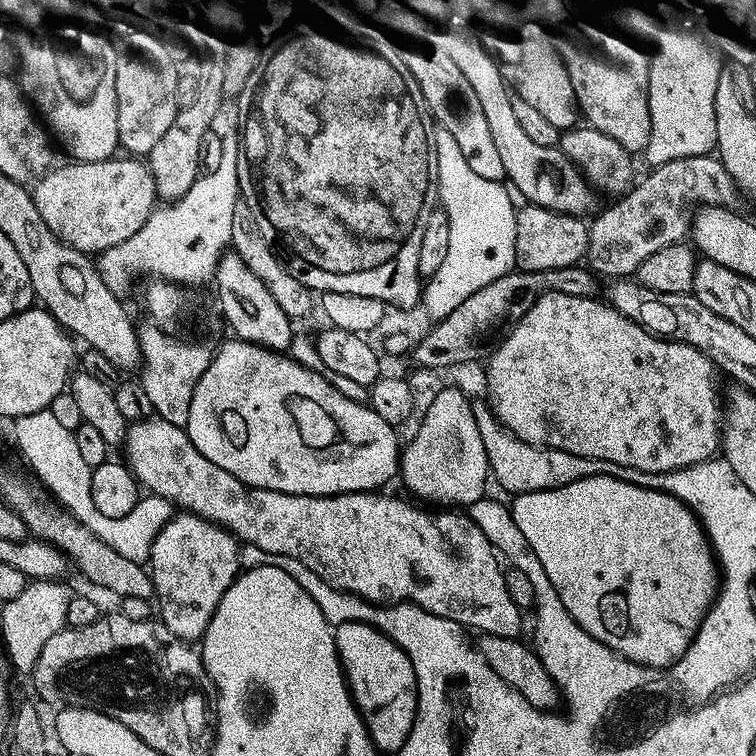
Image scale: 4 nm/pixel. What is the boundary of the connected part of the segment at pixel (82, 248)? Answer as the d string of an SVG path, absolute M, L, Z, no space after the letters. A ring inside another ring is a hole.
M113 158L103 160L102 162L68 162L65 168L59 168L59 166L53 167L31 185L32 201L34 202L34 206L38 208L38 214L42 216L42 222L50 228L58 239L62 242L66 242L76 251L85 252L87 254L99 254L112 246L117 246L118 243L133 237L133 235L145 225L153 209L157 207L158 197L156 194L156 183L154 182L152 171L149 170L147 163L140 158L124 158L128 160L120 159L121 158Z

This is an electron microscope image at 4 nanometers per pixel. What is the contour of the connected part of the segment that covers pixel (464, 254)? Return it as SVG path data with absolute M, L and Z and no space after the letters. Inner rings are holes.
M437 127L434 132L434 175L438 189L438 204L444 210L450 224L450 240L447 247L446 258L438 272L422 288L422 308L425 308L433 317L433 321L444 320L452 310L458 310L470 294L478 294L482 286L490 286L494 278L502 278L502 274L516 268L516 214L517 205L512 205L513 193L501 181L482 178L470 170L470 162L458 150L458 142L450 138L445 128Z

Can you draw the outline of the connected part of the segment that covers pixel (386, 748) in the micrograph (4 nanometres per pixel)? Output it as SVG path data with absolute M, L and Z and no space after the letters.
M342 622L335 625L336 652L348 682L348 690L364 719L366 730L377 753L394 754L402 750L416 721L418 690L416 671L410 658L384 632L366 622Z

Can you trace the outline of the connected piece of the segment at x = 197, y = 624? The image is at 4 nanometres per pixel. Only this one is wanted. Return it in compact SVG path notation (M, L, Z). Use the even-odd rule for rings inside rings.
M180 512L173 515L170 520L166 521L165 524L160 527L160 533L154 538L152 544L150 573L155 588L155 599L157 601L160 599L160 608L158 604L158 616L160 614L159 619L180 640L187 640L189 642L199 641L201 637L203 637L206 629L208 629L208 624L212 621L212 615L218 606L218 602L222 598L222 594L226 594L226 590L234 583L240 571L240 544L227 528L221 527L219 524L212 524L211 521L205 520L195 513Z

